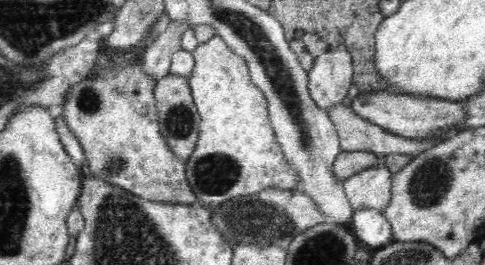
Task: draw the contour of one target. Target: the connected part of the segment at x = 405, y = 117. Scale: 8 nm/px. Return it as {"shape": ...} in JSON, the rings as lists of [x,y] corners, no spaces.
{"shape":[[[387,91],[360,92],[354,99],[347,100],[347,103],[354,114],[409,141],[446,138],[451,134],[458,134],[465,129],[465,122],[469,117],[465,103],[428,97],[394,96]]]}

